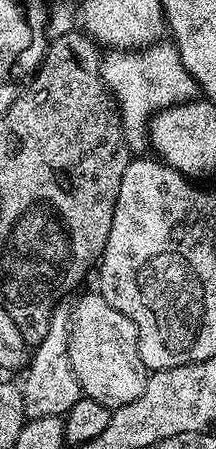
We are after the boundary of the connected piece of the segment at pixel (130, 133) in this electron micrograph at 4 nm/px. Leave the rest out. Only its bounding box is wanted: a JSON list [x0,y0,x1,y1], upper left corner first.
[99,43,198,155]

